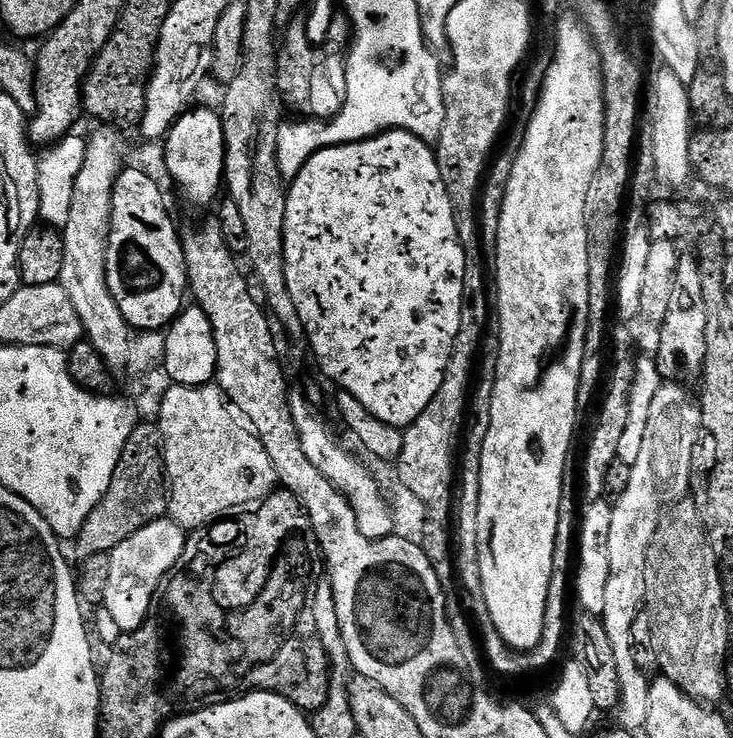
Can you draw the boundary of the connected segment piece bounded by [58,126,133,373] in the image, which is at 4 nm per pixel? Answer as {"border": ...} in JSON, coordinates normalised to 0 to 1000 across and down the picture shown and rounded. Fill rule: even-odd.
{"border":[[[153,171],[132,173],[136,175],[127,184],[119,186],[117,214],[101,247],[101,268],[95,272],[95,295],[85,310],[90,355],[85,355],[85,371],[79,383],[90,393],[95,409],[101,409],[101,420],[106,420],[119,465],[134,474],[151,503],[154,499],[156,503],[168,505],[175,496],[173,481],[181,451],[172,431],[166,431],[166,420],[161,420],[161,409],[156,409],[147,392],[145,333],[153,289],[153,257],[172,218],[169,195],[164,191],[165,180]]]}

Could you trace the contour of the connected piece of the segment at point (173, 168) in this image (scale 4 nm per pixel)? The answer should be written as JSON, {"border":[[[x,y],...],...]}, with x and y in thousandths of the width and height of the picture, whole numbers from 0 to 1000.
{"border":[[[258,145],[246,153],[235,175],[221,191],[224,228],[235,237],[246,260],[267,282],[293,278],[306,249],[306,172],[299,150],[284,146]]]}

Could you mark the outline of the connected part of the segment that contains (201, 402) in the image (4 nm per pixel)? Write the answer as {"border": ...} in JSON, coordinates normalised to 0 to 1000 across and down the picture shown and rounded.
{"border":[[[293,519],[276,523],[235,520],[220,542],[216,579],[224,610],[224,642],[229,663],[228,698],[244,715],[276,715],[323,691],[353,684],[378,660],[377,638],[374,626],[368,626],[368,615],[363,615],[349,587]]]}

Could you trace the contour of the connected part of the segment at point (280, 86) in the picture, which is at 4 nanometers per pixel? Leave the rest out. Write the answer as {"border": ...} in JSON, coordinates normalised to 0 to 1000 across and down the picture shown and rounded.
{"border":[[[398,30],[392,34],[390,42],[393,45],[386,45],[385,58],[379,65],[379,75],[377,77],[377,123],[382,126],[386,140],[393,141],[400,146],[400,153],[413,154],[420,160],[430,160],[434,163],[446,163],[454,157],[461,156],[464,152],[464,144],[467,140],[467,125],[456,110],[447,104],[447,92],[442,88],[442,81],[435,76],[434,72],[426,66],[426,60],[420,56],[422,45],[417,42],[416,34],[413,31],[404,33],[405,30]]]}

